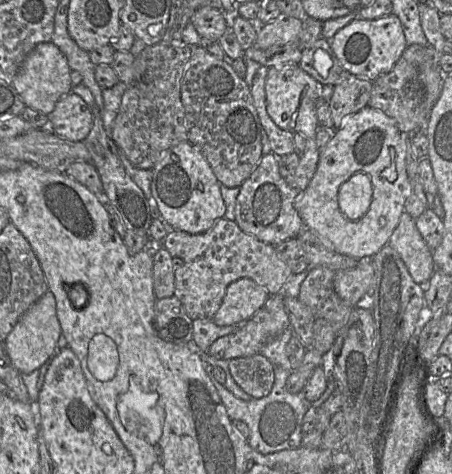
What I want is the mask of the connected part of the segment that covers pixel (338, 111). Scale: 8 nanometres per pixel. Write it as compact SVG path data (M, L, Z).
M354 75L346 81L334 85L329 106L335 129L340 128L350 115L368 105L372 86L372 81Z

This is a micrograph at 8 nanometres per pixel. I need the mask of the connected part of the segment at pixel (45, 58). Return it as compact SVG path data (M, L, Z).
M42 42L27 55L12 81L12 86L27 107L49 115L58 100L72 92L71 69L60 49L50 42Z

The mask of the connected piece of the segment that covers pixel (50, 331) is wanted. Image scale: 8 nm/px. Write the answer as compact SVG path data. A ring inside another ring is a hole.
M48 290L19 318L3 341L3 345L7 356L19 373L28 374L39 369L54 356L58 351L57 342L61 334L55 298Z

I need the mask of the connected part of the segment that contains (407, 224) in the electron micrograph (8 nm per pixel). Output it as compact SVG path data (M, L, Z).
M405 211L386 245L391 246L400 255L417 284L430 280L435 270L432 251L418 231L415 219Z

